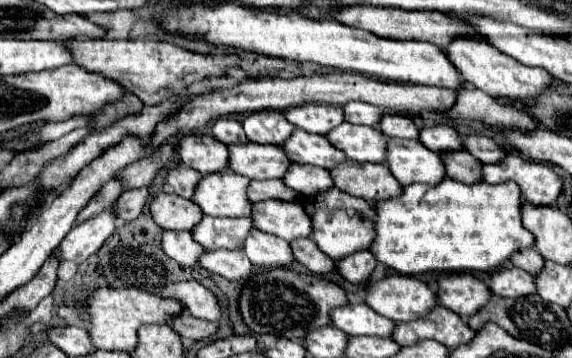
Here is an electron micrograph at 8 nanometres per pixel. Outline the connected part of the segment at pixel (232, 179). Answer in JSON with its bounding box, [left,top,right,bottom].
[191,171,251,217]

